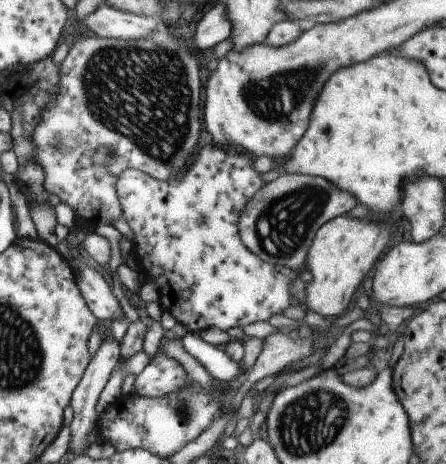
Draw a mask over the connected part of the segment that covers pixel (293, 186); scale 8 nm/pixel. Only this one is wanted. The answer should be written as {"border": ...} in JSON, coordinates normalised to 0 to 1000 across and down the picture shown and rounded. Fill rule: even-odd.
{"border":[[[679,375],[628,377],[614,390],[587,399],[565,429],[547,442],[534,468],[531,506],[543,528],[603,571],[641,575],[661,586],[677,608],[693,593],[677,584],[677,563],[709,498],[731,476],[783,457],[798,433],[774,414],[749,405],[717,381]]]}

